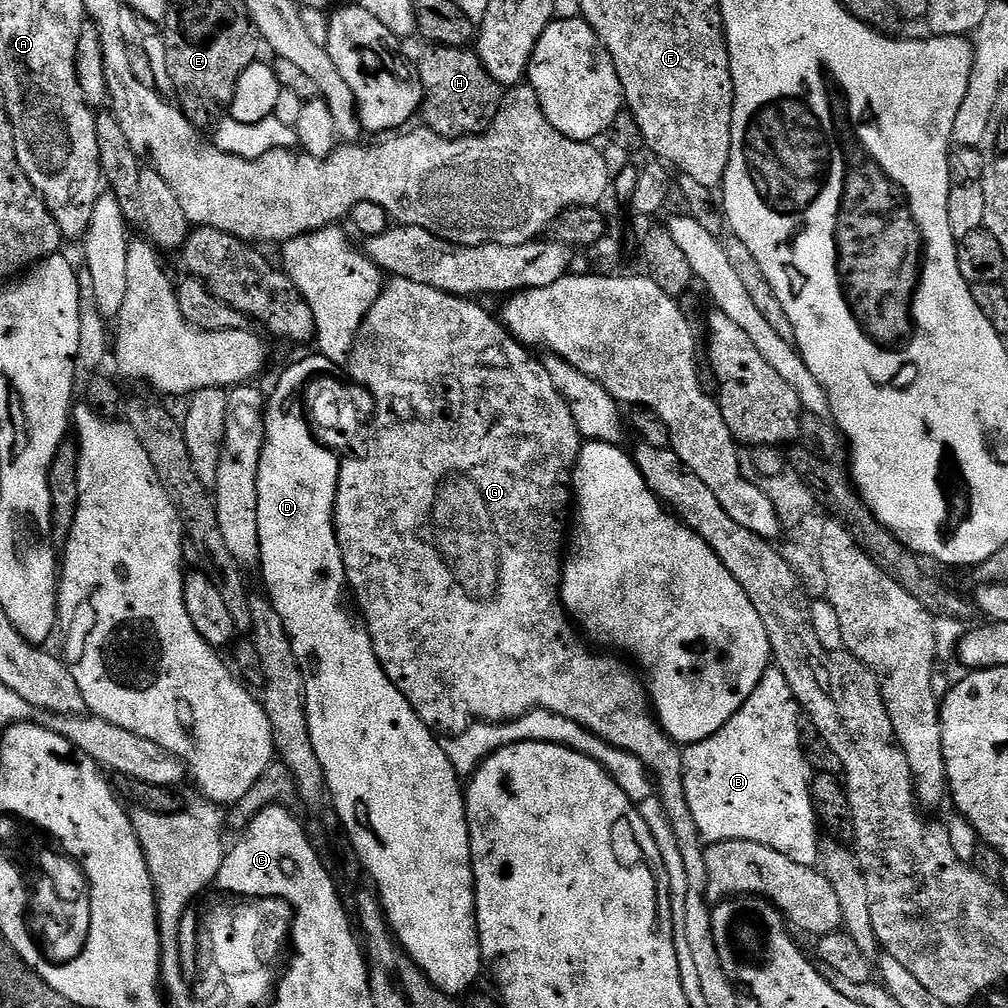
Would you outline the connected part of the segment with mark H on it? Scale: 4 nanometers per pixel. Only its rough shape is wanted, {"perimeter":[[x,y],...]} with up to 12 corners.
{"perimeter":[[471,47],[420,56],[423,123],[479,136],[505,89]]}

